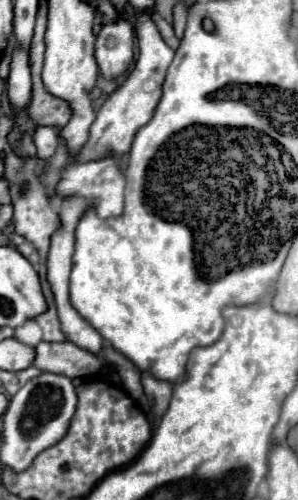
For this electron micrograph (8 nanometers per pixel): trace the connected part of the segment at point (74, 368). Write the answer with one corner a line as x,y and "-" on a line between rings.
71,341
63,343
39,343
35,347
37,357
35,357
35,367
47,373
57,373
65,377
91,377
97,375
105,363
101,357
93,355
91,351
85,351
77,347

